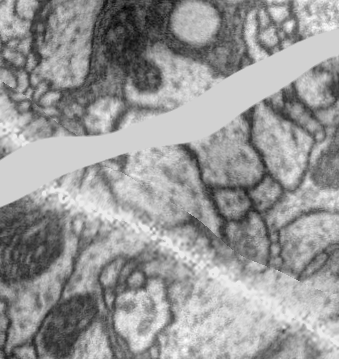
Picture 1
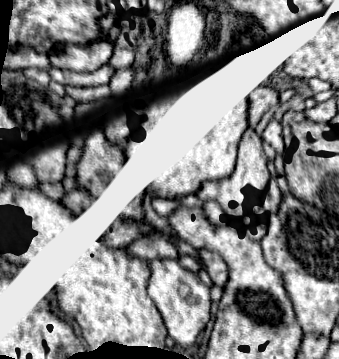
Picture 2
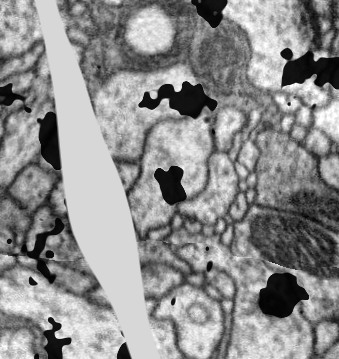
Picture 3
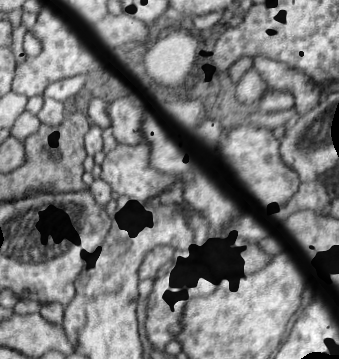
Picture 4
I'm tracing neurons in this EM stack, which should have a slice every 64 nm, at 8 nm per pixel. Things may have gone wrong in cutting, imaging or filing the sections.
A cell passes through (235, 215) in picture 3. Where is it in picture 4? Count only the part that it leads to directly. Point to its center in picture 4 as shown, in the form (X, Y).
(99, 190)

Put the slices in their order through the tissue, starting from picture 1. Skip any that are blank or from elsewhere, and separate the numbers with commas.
1, 2, 3, 4

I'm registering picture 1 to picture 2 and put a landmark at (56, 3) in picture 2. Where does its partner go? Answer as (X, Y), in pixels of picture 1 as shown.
(325, 16)

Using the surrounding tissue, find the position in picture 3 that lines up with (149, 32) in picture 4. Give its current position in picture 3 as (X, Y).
(169, 3)

